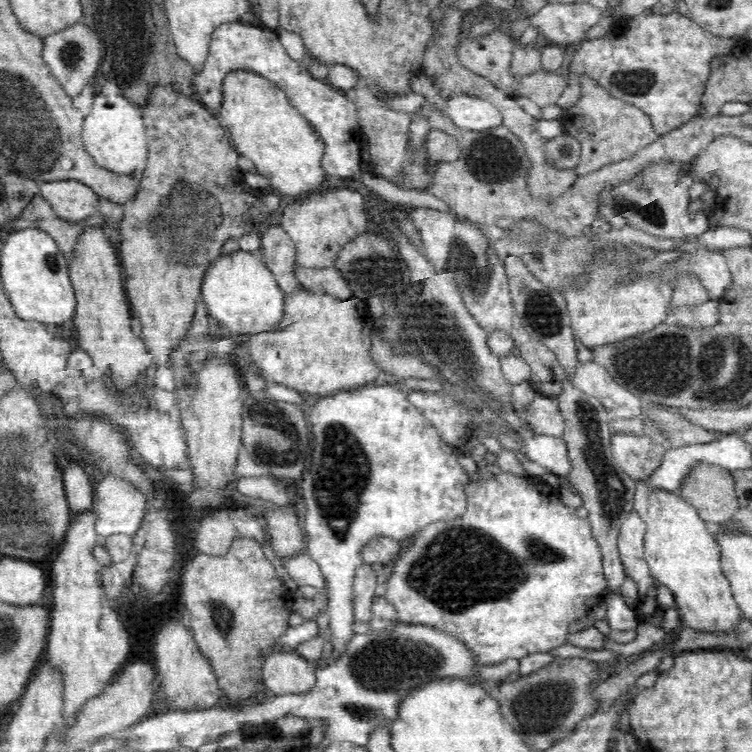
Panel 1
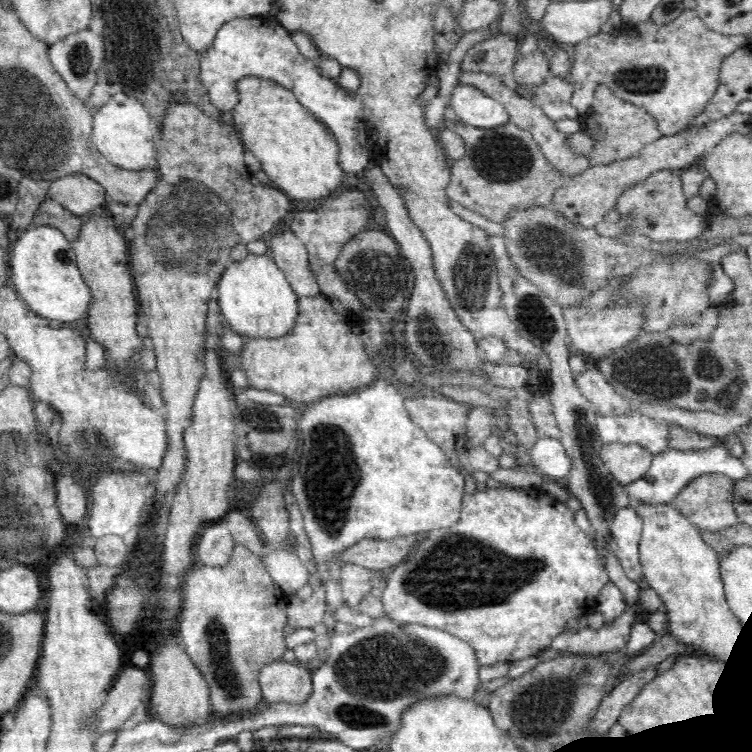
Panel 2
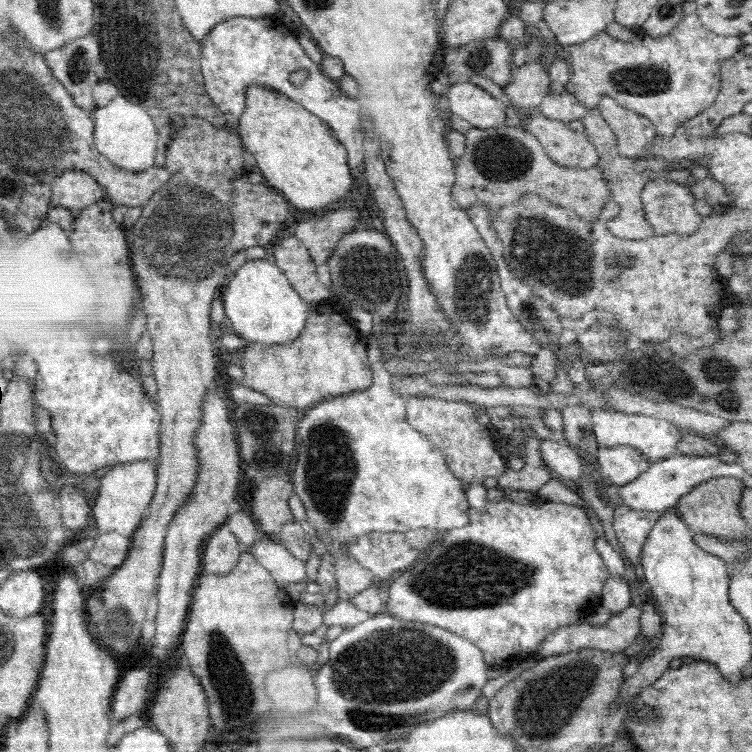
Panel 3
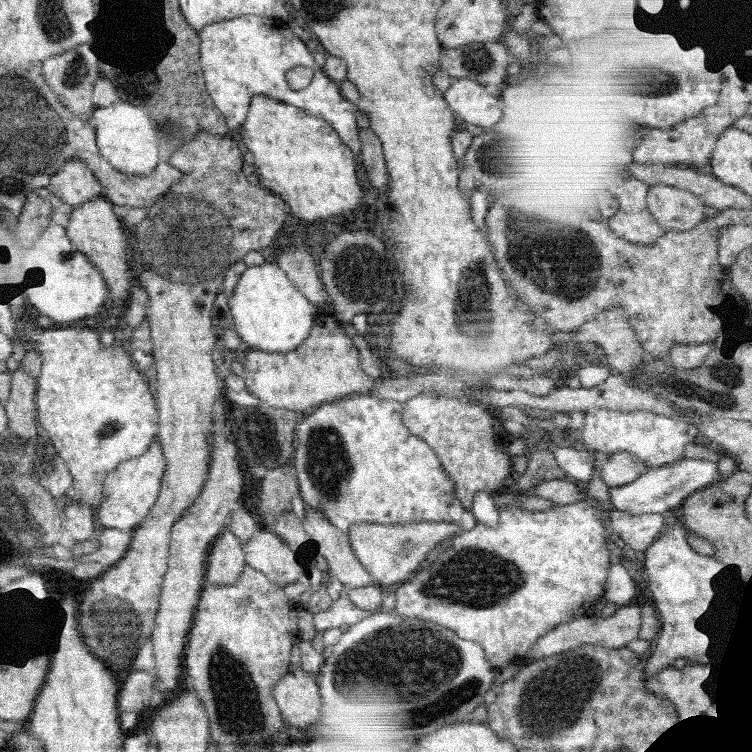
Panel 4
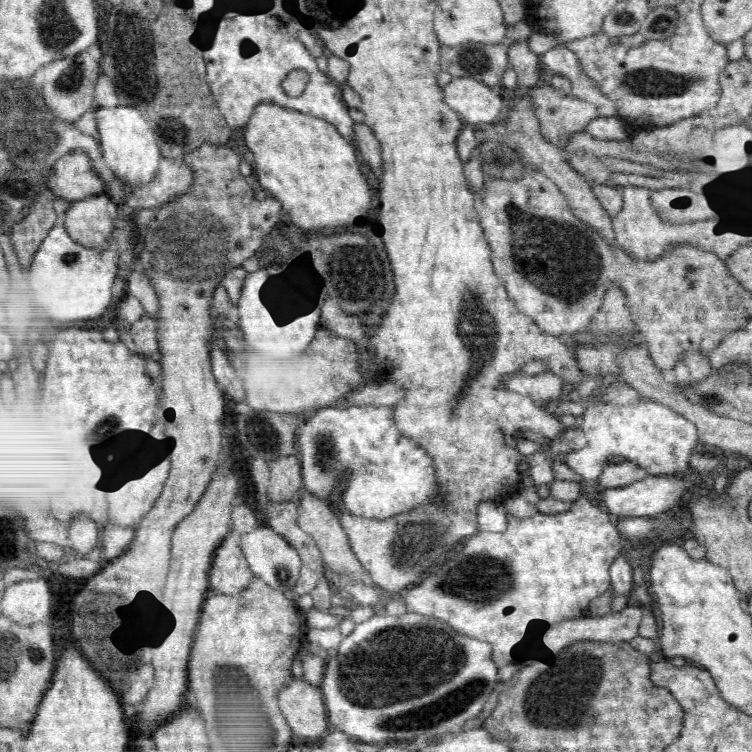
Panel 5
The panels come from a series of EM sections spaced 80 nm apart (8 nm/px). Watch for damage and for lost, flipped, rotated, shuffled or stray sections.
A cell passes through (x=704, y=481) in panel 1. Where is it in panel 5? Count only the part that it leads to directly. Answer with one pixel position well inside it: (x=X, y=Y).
(x=722, y=524)

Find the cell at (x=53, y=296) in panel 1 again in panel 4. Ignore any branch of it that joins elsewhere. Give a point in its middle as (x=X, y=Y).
(x=59, y=281)

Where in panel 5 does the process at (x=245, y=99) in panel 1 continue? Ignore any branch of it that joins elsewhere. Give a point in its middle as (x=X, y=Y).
(x=310, y=169)

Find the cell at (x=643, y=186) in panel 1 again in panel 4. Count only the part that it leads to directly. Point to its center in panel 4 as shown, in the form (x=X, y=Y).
(x=674, y=210)

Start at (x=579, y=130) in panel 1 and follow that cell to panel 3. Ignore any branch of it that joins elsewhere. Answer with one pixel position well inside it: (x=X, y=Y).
(x=634, y=133)

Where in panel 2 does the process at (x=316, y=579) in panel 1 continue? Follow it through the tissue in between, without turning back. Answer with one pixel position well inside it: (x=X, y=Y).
(x=284, y=566)

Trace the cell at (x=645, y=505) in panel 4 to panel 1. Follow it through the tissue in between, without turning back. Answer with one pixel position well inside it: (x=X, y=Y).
(x=731, y=452)

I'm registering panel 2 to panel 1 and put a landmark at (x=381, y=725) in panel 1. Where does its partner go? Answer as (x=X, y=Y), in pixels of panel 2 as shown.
(x=373, y=728)

